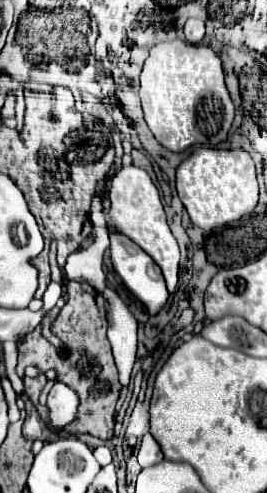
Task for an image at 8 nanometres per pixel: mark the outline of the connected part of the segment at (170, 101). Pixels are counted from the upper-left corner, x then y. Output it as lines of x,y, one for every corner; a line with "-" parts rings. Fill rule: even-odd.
185,40
161,42
151,48
151,54
145,60
145,66
141,72
141,102
143,102
145,122
149,130
153,132
157,142
171,152
185,152
195,144
209,144
215,148
217,144
227,140
227,132
235,116
231,96
225,88
219,56
209,46
189,44

